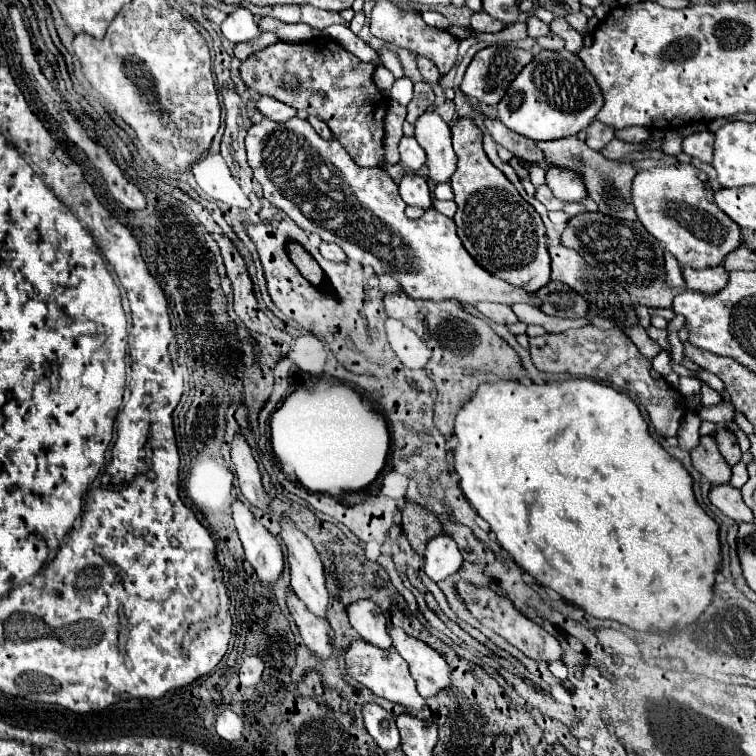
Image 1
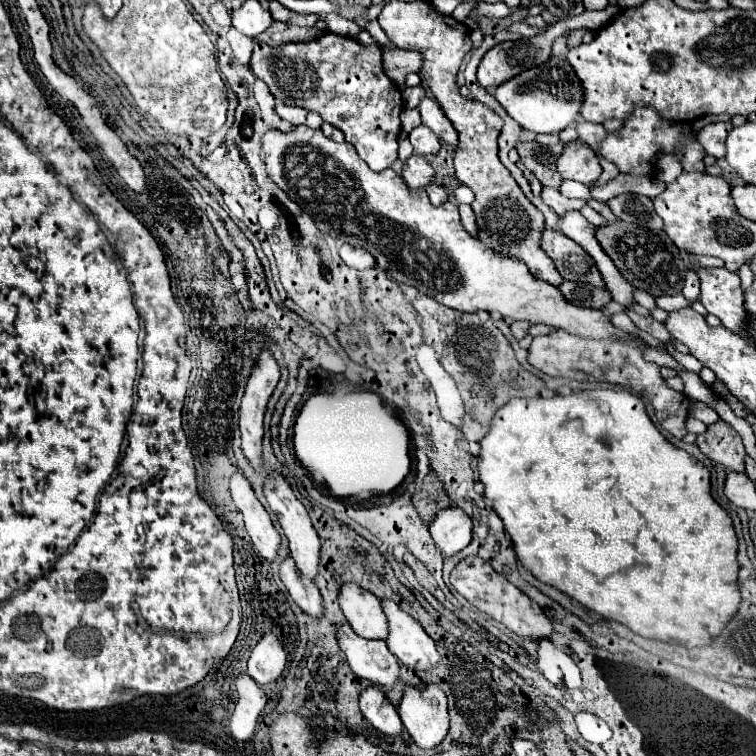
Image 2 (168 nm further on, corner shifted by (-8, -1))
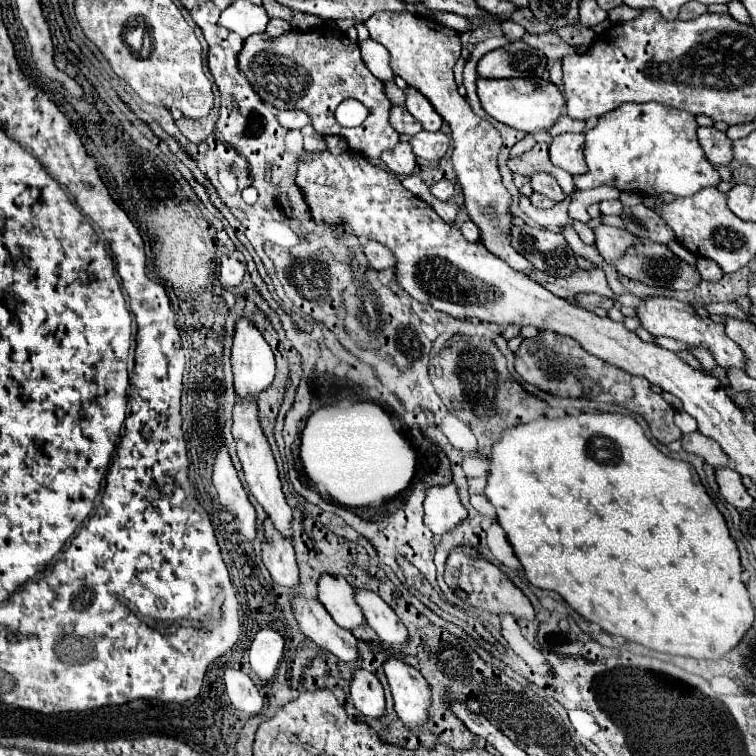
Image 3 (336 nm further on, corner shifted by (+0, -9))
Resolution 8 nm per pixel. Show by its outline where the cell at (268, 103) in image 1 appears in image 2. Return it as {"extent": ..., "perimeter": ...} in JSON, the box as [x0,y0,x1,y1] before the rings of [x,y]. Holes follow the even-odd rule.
{"extent":[275,103,307,125],"perimeter":[[[279,103],[277,107],[275,107],[275,111],[277,111],[277,115],[281,117],[281,119],[285,119],[285,121],[291,121],[293,125],[303,125],[305,123],[305,117],[307,117],[307,109],[301,109],[301,107],[289,107],[289,105],[285,105],[285,103]]]}

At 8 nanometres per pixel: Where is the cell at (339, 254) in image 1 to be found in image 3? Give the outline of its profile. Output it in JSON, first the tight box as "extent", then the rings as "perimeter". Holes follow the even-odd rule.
{"extent":[363,241,395,271],"perimeter":[[[365,241],[363,247],[365,251],[365,257],[369,259],[369,265],[375,269],[375,271],[381,271],[381,269],[389,269],[395,265],[395,257],[389,249],[385,249],[381,243],[375,243],[375,241]]]}

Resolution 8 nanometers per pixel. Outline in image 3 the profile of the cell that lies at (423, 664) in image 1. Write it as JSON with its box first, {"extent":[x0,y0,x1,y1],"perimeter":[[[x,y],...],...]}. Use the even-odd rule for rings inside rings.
{"extent":[355,589,409,645],"perimeter":[[[355,589],[355,599],[359,607],[363,609],[363,615],[369,623],[369,627],[379,635],[379,639],[385,645],[401,645],[409,641],[407,627],[401,623],[401,619],[395,615],[395,611],[373,591]]]}

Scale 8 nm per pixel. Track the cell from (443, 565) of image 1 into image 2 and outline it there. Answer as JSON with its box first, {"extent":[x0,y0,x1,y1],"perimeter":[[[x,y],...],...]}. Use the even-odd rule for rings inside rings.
{"extent":[429,507,471,557],"perimeter":[[[447,507],[437,511],[433,523],[429,525],[435,545],[445,557],[459,553],[463,547],[471,543],[471,529],[471,517],[459,507]]]}

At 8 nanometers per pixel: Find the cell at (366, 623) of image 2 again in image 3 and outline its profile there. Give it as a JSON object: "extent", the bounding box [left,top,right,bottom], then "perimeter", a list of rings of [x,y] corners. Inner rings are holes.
{"extent":[319,575,365,631],"perimeter":[[[323,575],[319,579],[319,601],[339,627],[353,631],[365,625],[365,615],[355,601],[355,589],[343,577]]]}

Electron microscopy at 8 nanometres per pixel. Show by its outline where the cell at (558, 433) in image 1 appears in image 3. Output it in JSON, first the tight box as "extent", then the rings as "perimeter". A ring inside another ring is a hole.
{"extent":[485,413,753,659],"perimeter":[[[579,413],[579,415],[557,417],[557,419],[541,417],[533,423],[519,423],[517,427],[503,431],[501,439],[491,447],[485,497],[497,511],[497,523],[505,529],[507,541],[511,543],[517,559],[523,565],[525,579],[539,589],[549,589],[559,593],[569,603],[569,607],[573,607],[581,617],[599,625],[603,631],[611,635],[621,635],[627,641],[635,641],[659,653],[695,657],[695,659],[719,659],[743,639],[743,635],[753,623],[753,605],[741,581],[743,569],[739,563],[739,551],[733,537],[729,535],[729,529],[721,511],[715,507],[713,499],[699,483],[693,467],[685,461],[677,461],[663,455],[645,437],[641,425],[629,415]]]}

